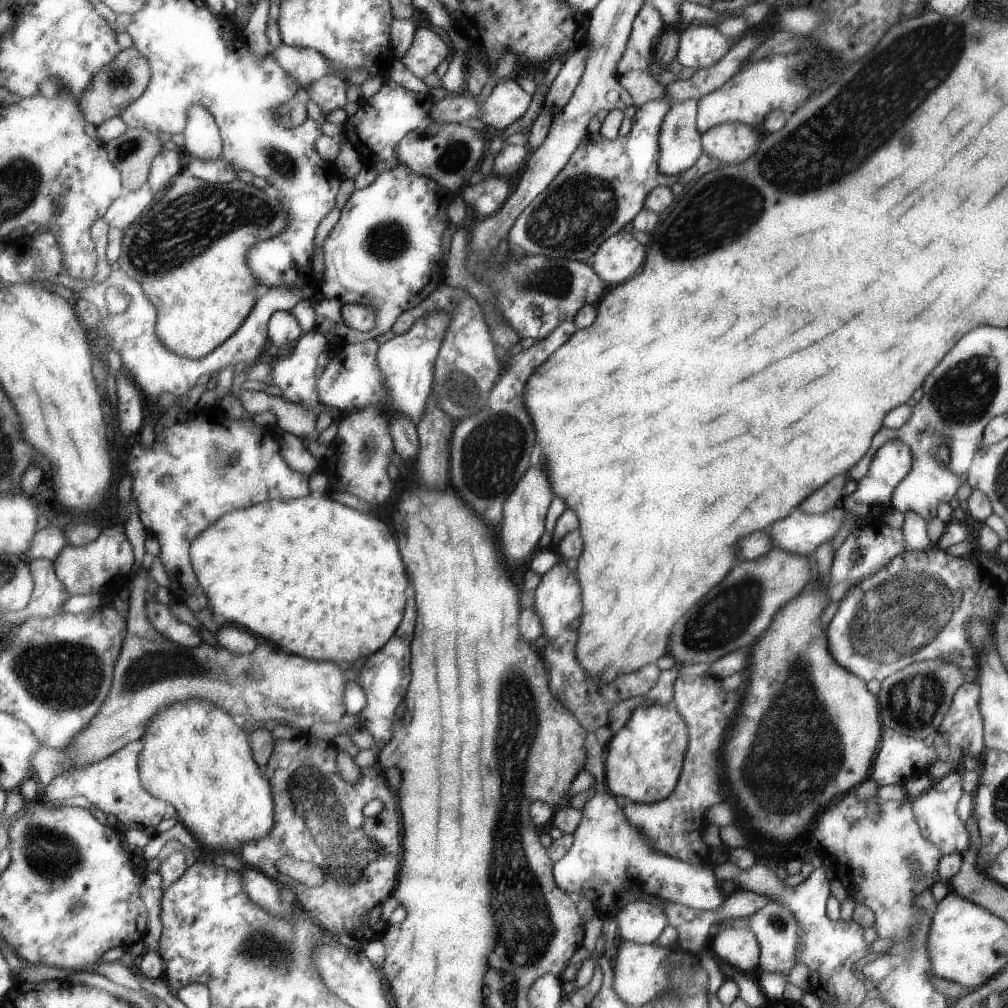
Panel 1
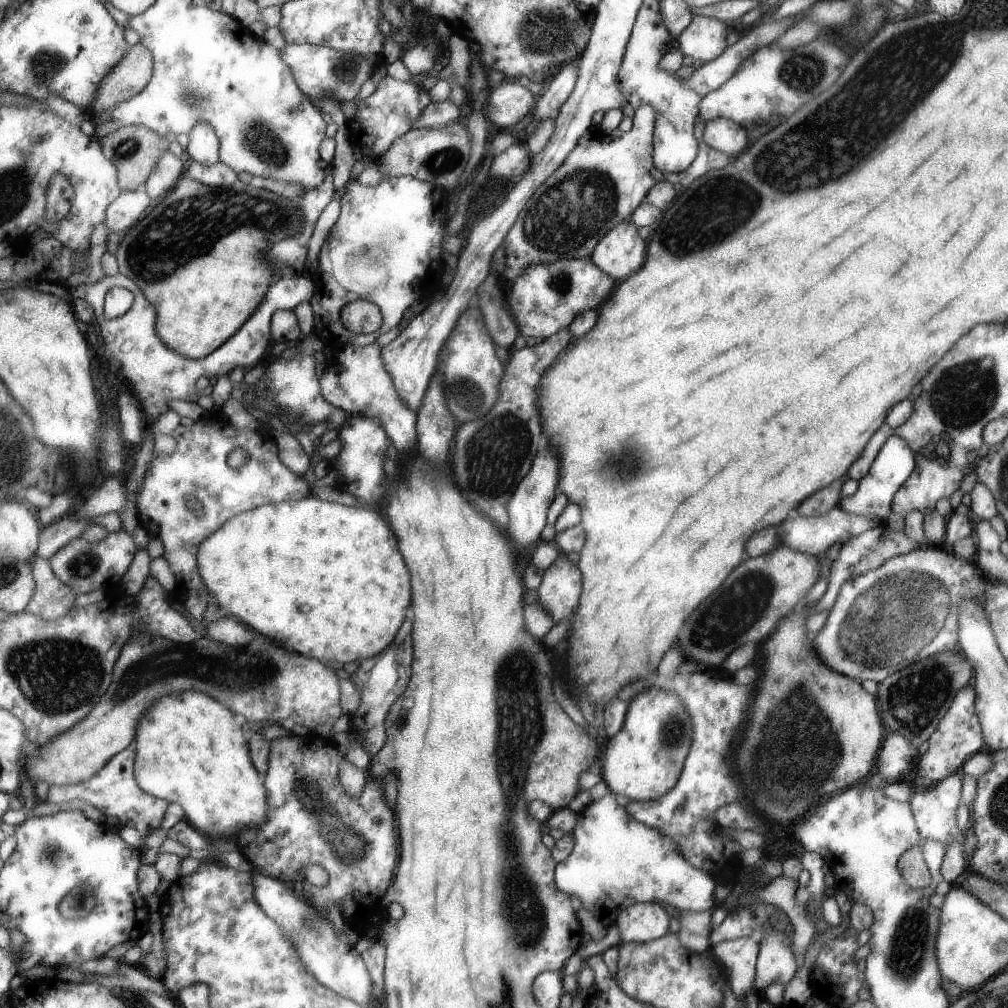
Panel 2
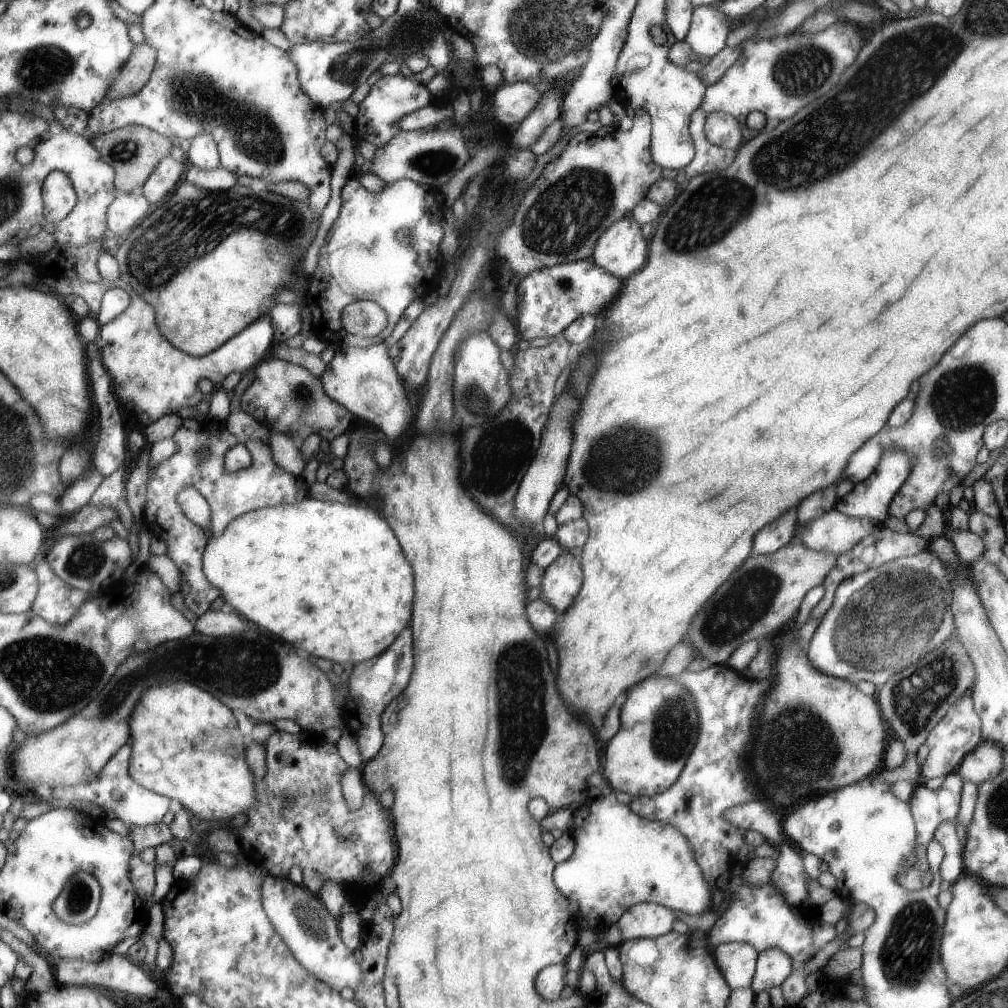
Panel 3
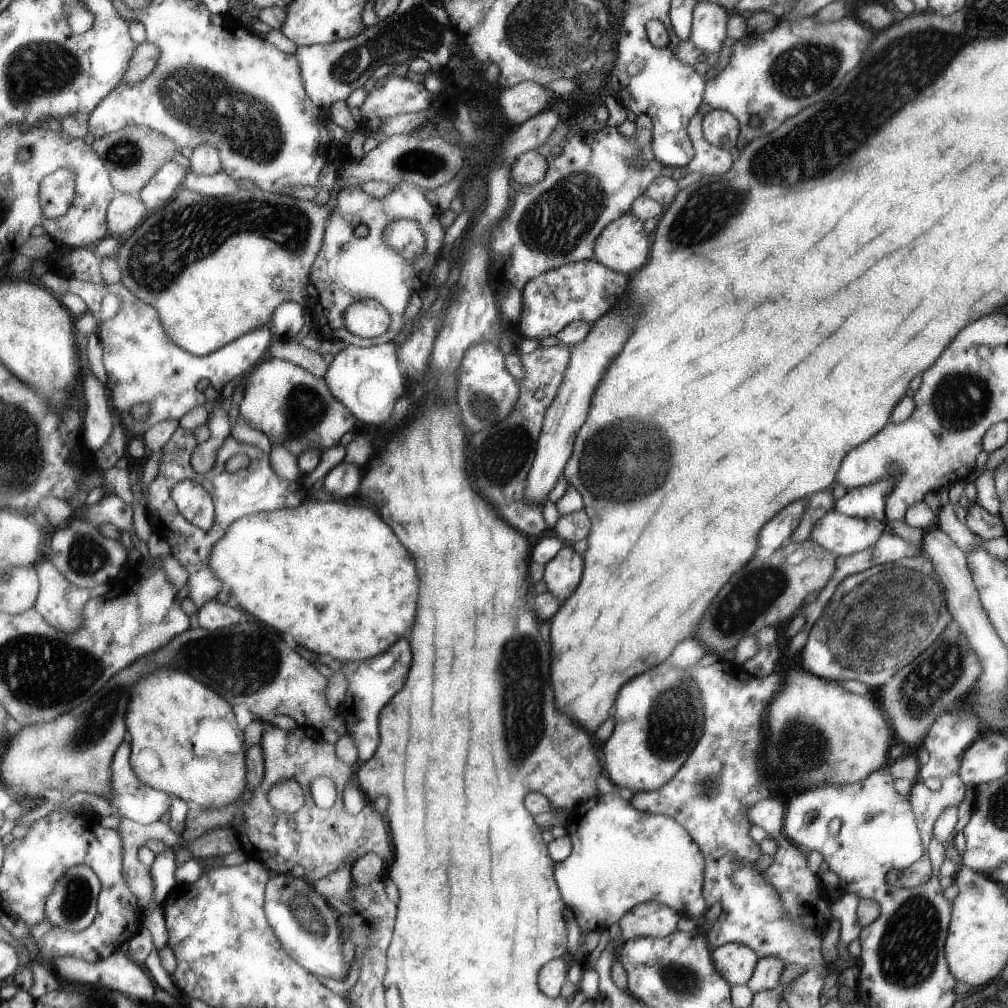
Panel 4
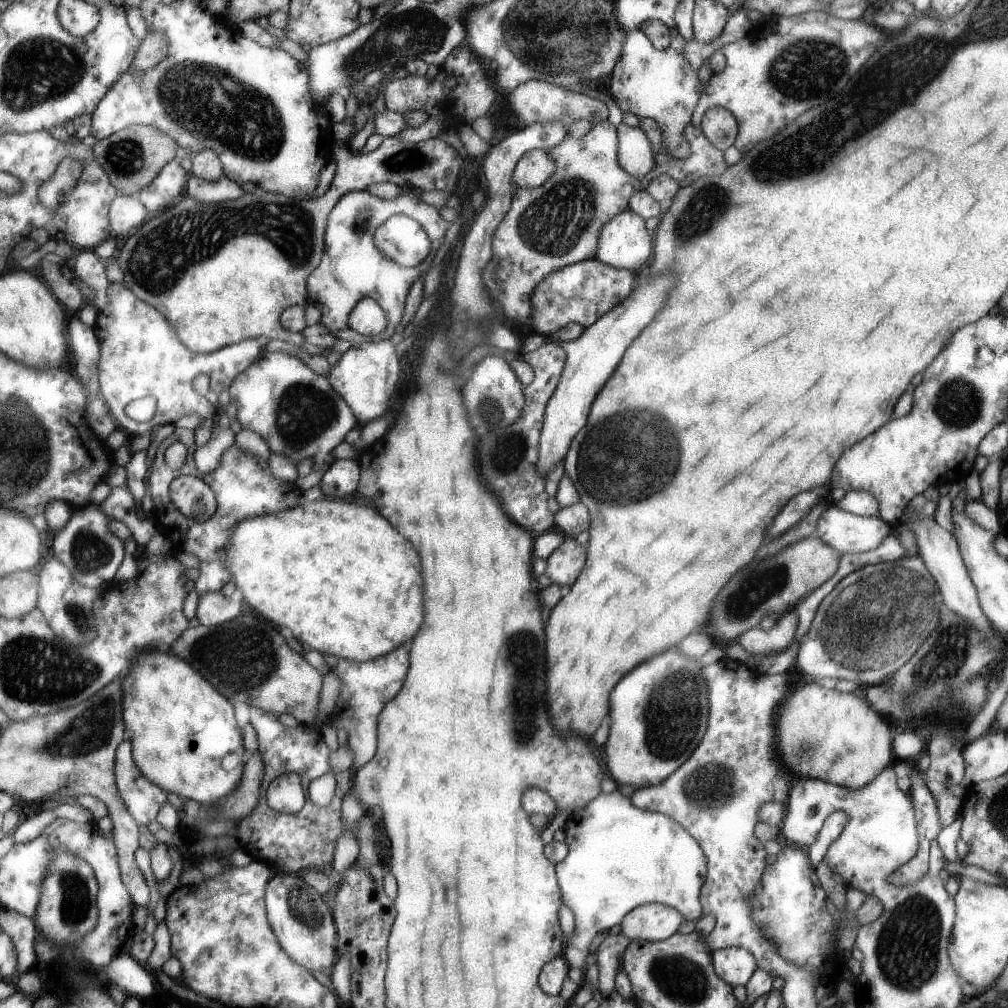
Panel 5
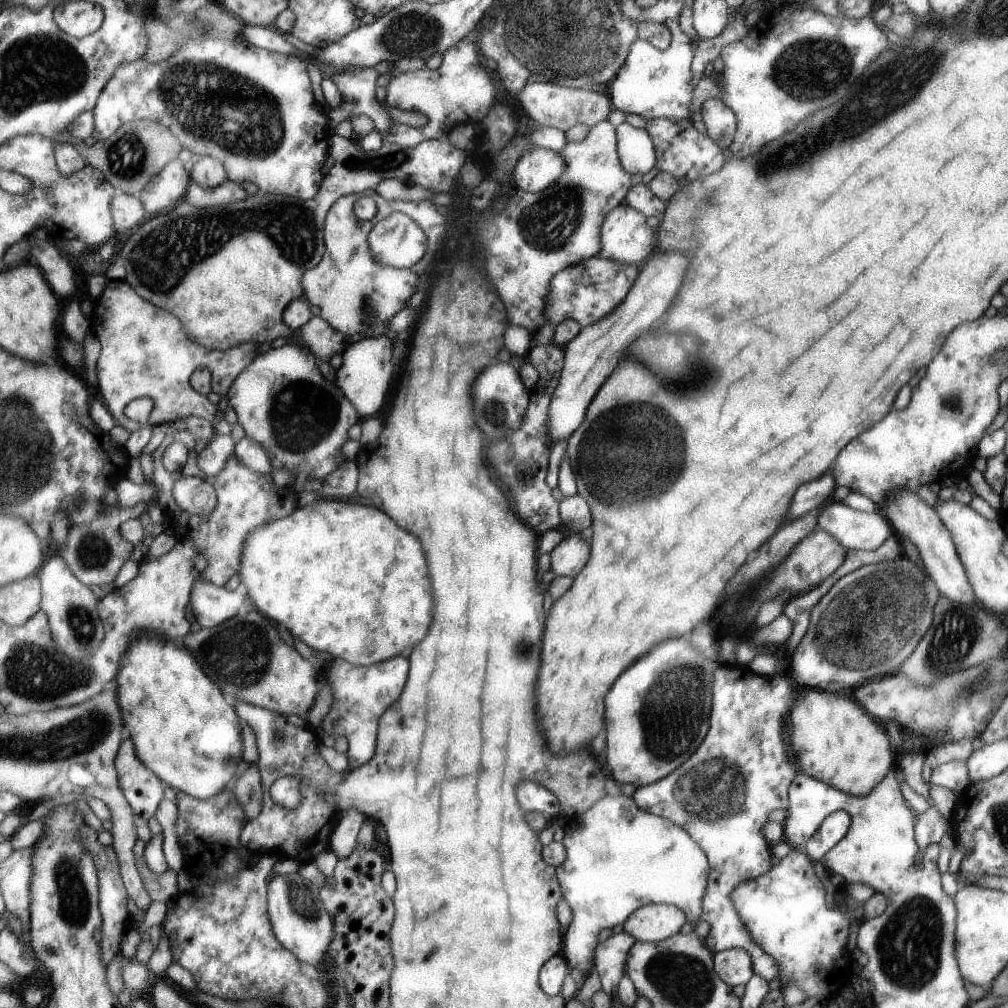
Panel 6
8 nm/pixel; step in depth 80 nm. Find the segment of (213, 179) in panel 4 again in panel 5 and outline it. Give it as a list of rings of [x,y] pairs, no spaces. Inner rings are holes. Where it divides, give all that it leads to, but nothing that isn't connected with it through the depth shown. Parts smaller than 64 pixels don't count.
[[[189,171],[189,182],[186,188],[187,194],[197,198],[199,202],[225,202],[225,200],[237,200],[245,192],[238,182],[231,178],[219,178],[219,180],[203,180]]]

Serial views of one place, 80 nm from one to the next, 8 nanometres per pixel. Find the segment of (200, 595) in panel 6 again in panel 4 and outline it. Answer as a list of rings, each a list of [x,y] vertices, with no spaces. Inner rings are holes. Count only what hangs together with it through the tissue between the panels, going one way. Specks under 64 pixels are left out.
[[[209,600],[203,610],[198,611],[199,627],[205,630],[223,630],[229,626],[237,626],[243,620],[243,610],[231,608],[229,604],[221,604],[219,600]]]

